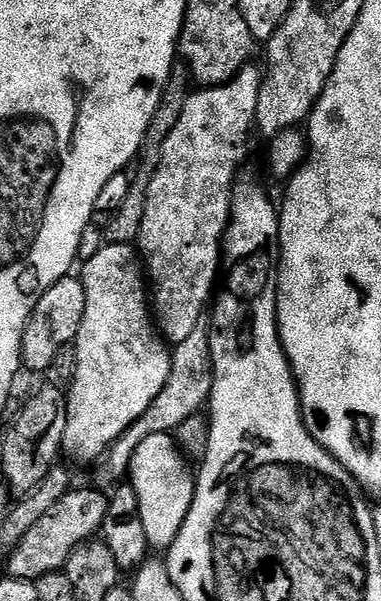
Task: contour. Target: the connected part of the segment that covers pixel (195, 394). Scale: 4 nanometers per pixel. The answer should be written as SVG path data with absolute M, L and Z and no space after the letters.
M208 322L195 325L195 329L187 336L187 341L176 344L172 348L170 372L167 373L167 383L163 385L158 397L148 406L146 413L139 417L125 430L105 453L104 457L92 468L92 486L98 490L112 490L128 474L130 461L134 451L147 437L166 435L174 432L179 425L193 415L198 414L209 400L213 388L213 354L209 340Z

